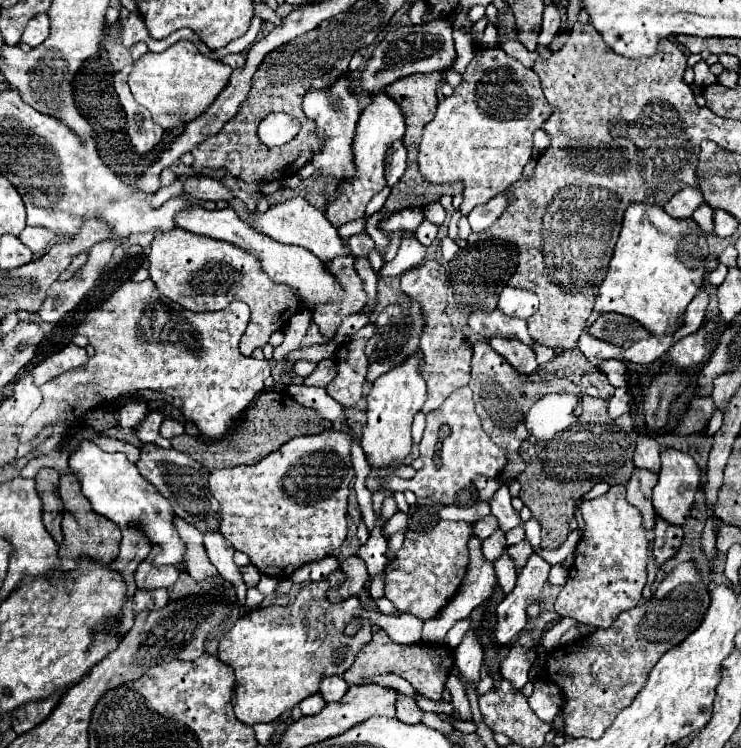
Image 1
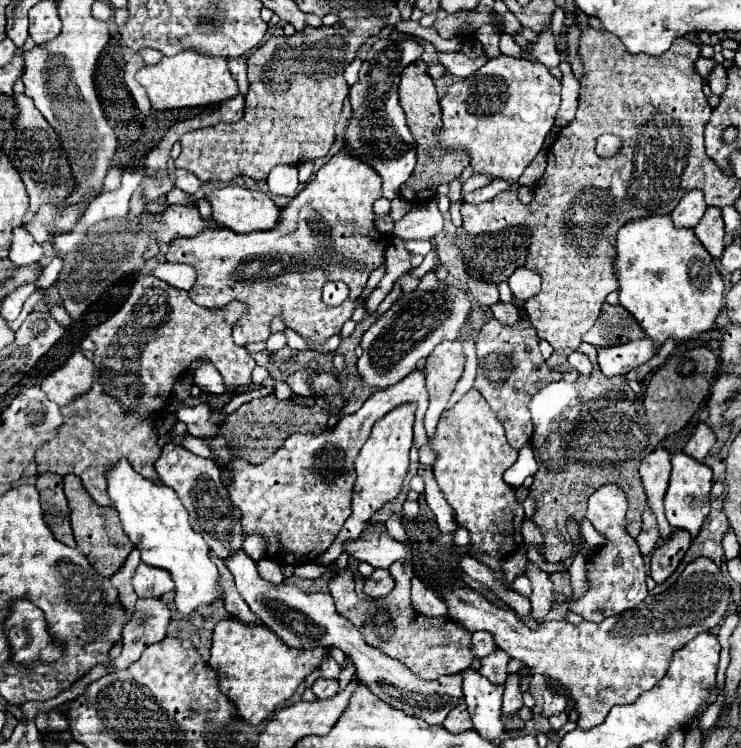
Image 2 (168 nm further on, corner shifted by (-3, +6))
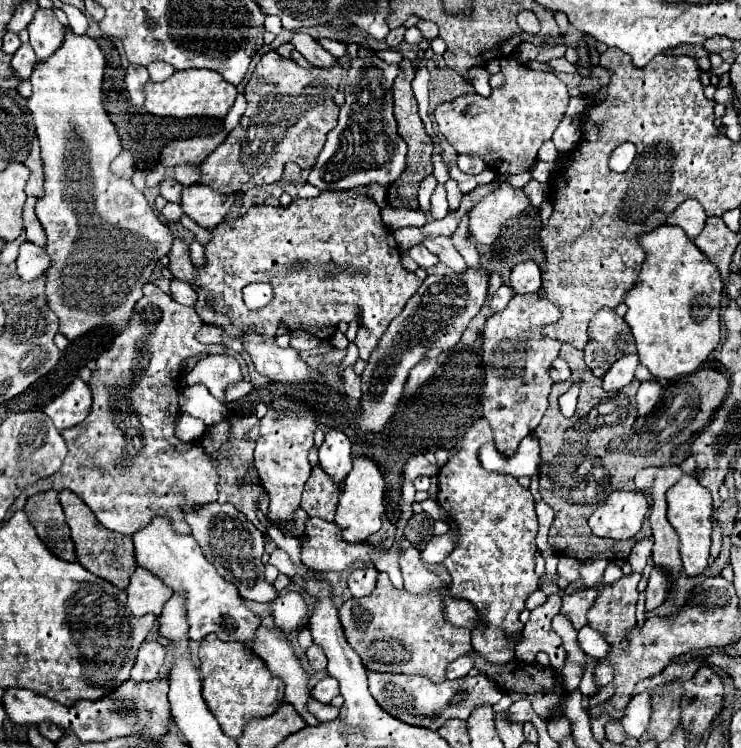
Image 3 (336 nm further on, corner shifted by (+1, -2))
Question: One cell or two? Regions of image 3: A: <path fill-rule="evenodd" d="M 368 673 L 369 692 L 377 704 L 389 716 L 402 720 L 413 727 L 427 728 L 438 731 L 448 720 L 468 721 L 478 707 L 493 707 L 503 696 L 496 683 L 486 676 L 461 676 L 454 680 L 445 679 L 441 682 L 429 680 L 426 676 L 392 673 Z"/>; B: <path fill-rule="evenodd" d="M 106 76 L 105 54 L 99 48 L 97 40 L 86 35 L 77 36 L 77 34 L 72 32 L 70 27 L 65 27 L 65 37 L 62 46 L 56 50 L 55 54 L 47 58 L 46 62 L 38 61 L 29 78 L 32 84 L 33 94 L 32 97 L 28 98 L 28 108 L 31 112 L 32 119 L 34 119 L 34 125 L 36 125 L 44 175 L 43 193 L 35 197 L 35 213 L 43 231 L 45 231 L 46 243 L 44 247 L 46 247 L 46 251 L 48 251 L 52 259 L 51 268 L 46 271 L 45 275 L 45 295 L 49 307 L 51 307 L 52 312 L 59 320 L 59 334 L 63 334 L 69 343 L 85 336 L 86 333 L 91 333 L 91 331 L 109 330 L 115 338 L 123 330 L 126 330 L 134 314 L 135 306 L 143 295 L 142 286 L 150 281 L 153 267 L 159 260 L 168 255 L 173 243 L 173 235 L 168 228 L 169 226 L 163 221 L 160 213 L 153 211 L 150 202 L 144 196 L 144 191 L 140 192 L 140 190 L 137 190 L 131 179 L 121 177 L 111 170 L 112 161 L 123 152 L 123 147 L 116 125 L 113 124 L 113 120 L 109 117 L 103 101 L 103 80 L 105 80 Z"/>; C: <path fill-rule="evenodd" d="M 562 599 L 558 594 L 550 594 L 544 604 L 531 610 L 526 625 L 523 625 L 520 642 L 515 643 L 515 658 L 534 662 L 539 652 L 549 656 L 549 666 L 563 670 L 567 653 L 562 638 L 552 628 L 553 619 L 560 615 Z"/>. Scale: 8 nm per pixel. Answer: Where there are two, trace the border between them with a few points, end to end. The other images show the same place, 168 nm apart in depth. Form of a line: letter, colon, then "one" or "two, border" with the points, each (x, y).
A: one
B: one
C: one

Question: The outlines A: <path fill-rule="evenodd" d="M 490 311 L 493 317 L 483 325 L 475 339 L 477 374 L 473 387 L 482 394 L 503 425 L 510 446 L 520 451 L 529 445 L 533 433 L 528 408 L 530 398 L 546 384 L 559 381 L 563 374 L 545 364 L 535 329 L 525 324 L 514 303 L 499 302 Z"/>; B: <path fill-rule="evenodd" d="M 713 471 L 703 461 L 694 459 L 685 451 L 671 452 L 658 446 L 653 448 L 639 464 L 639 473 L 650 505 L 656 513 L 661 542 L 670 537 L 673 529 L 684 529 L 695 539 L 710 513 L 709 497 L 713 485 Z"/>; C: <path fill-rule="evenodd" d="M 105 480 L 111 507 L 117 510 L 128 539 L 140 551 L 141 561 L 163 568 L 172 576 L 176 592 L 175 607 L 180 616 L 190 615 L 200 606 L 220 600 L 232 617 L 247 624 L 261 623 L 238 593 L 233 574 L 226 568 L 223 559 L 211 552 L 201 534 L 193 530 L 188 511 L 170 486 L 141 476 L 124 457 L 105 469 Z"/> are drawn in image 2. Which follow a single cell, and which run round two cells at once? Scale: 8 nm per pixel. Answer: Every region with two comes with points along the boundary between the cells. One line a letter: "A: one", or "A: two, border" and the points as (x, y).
A: two, border (493, 316), (503, 326), (509, 327), (514, 327), (521, 319)
B: two, border (671, 455), (670, 474), (662, 505), (665, 519), (673, 528)
C: two, border (209, 550), (208, 557), (218, 572), (217, 585), (221, 591), (220, 599)

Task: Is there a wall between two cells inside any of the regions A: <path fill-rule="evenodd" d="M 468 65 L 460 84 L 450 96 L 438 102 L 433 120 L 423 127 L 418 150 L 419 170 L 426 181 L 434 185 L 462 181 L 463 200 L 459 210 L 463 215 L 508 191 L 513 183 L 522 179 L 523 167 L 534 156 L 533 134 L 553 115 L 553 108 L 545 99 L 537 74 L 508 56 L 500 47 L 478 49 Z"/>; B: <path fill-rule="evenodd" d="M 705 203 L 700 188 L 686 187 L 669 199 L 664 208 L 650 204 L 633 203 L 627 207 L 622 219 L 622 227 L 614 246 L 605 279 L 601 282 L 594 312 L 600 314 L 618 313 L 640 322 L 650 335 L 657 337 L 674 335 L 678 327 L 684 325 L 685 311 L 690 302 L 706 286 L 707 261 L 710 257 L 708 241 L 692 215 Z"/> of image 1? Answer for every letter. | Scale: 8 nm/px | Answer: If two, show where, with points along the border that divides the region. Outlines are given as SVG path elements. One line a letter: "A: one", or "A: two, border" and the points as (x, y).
A: one
B: two, border (664, 208), (670, 215), (678, 219), (691, 218)

